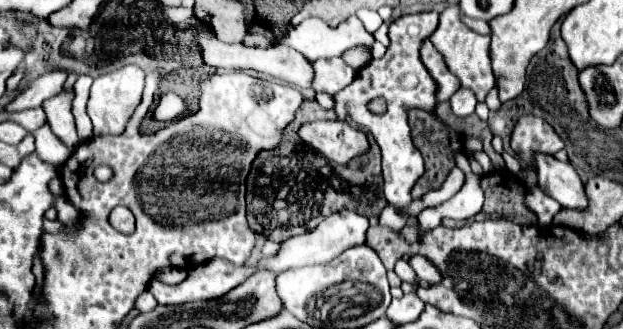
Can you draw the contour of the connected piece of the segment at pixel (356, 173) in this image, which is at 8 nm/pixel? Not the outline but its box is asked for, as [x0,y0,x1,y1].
[247,100,387,238]

